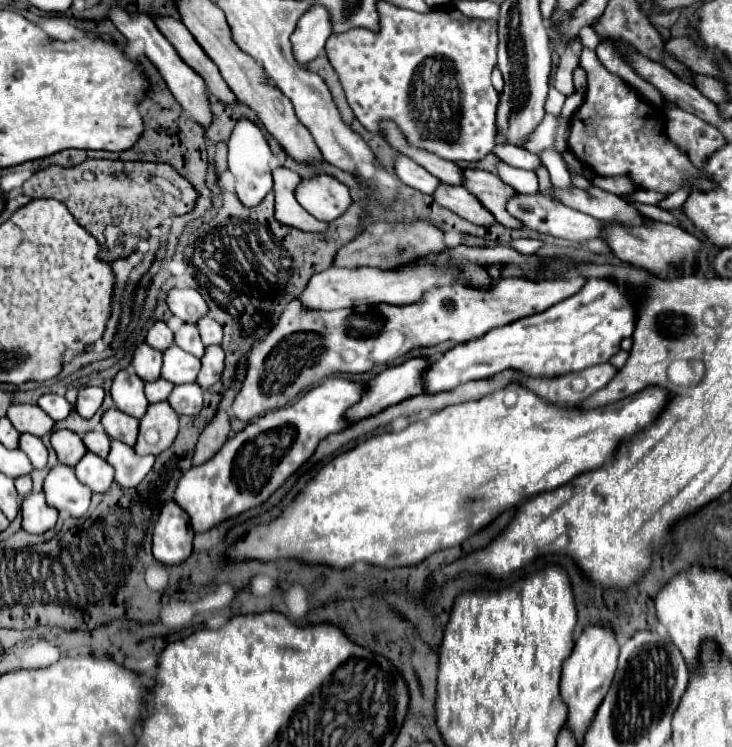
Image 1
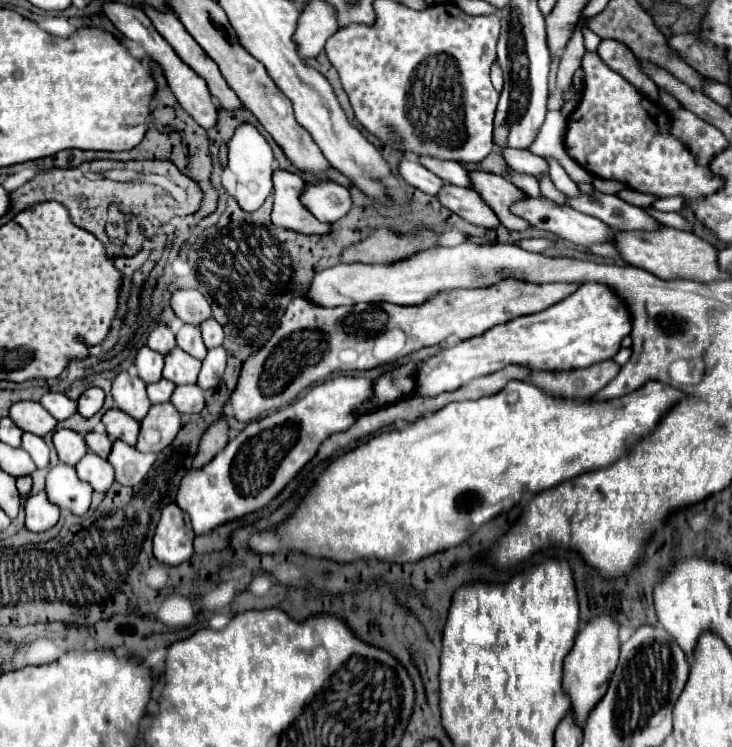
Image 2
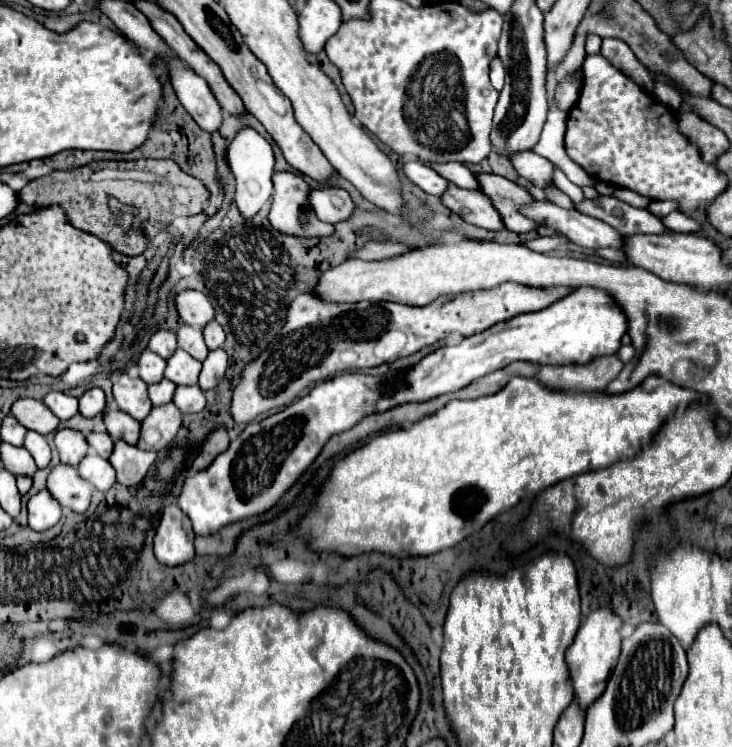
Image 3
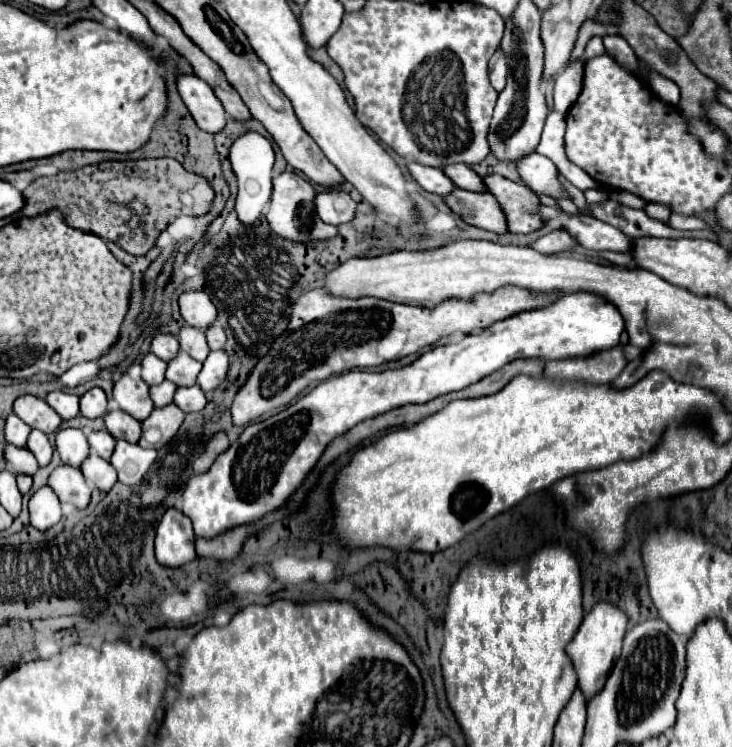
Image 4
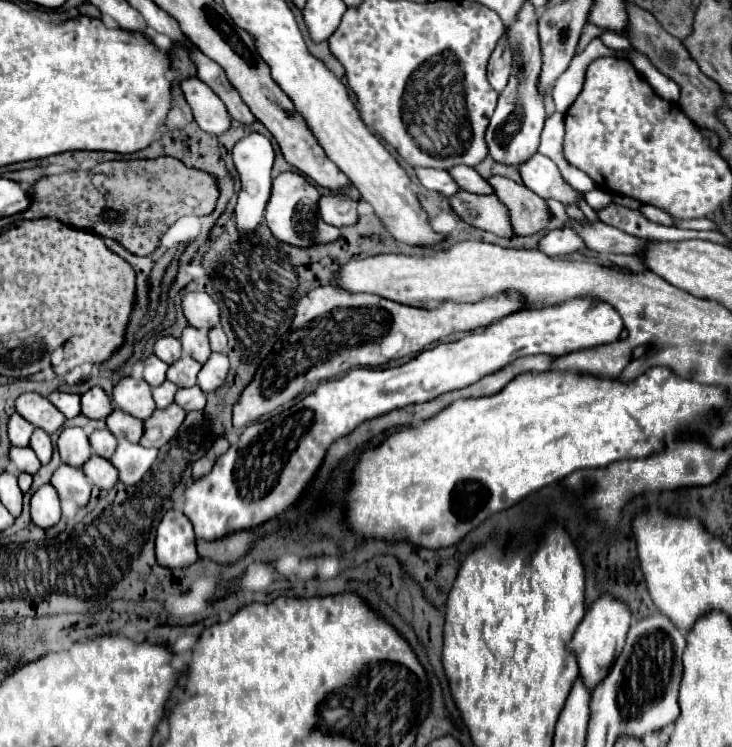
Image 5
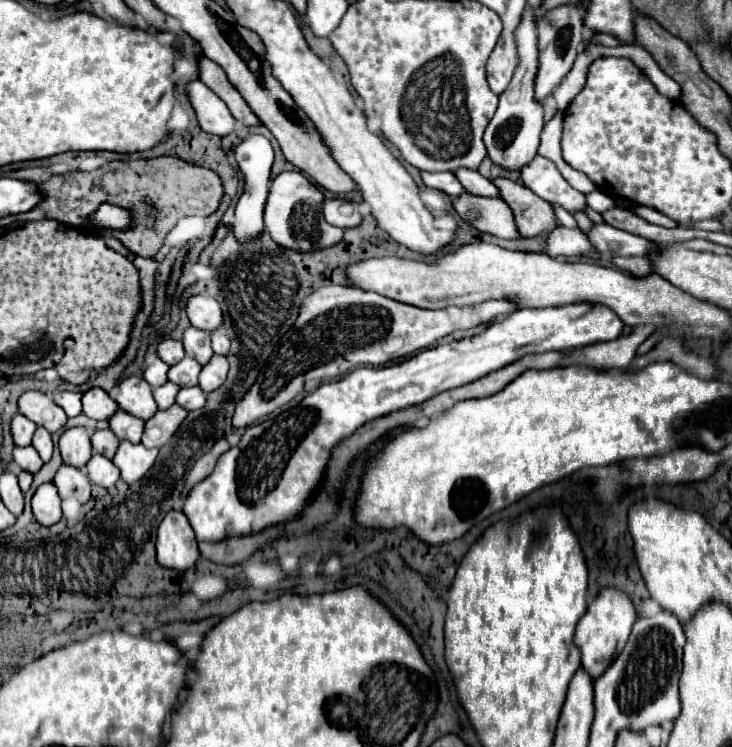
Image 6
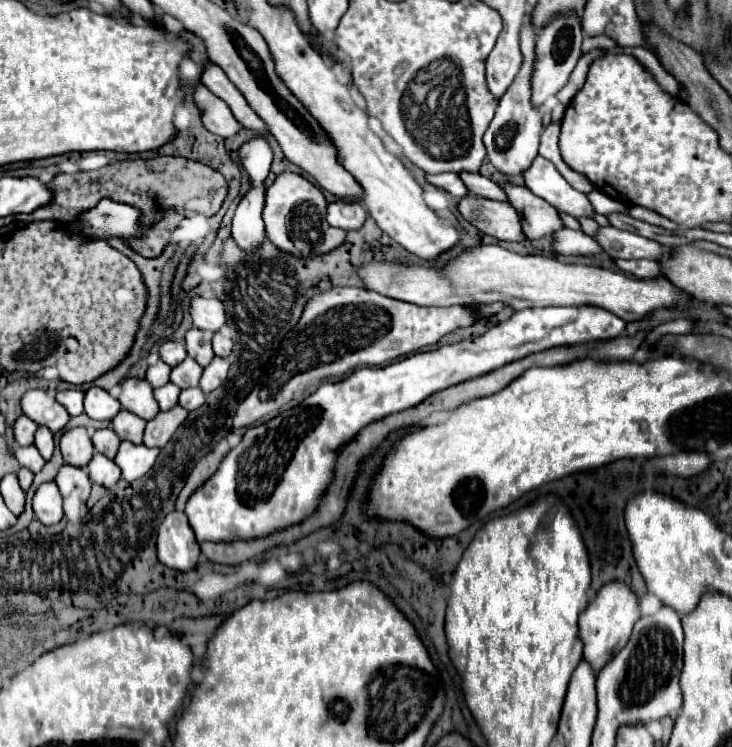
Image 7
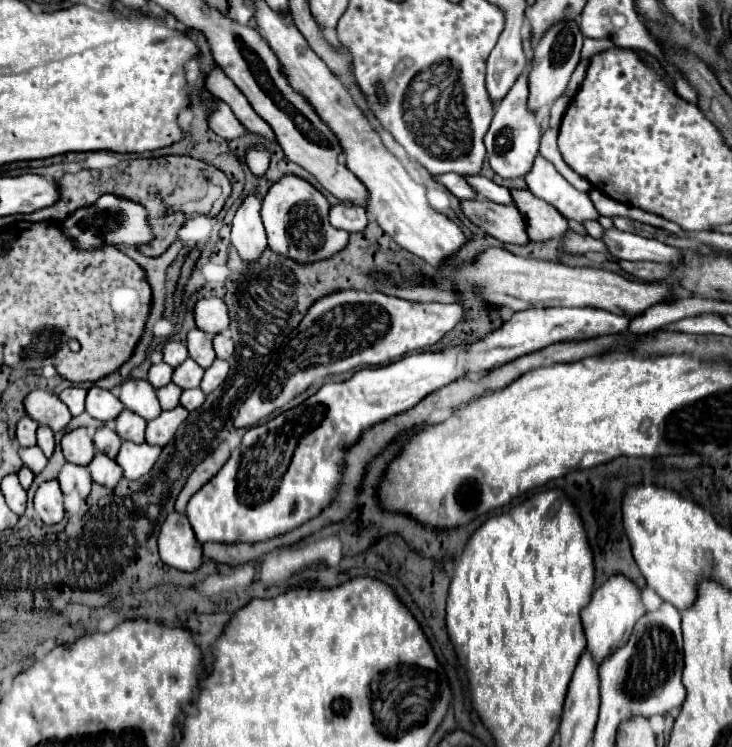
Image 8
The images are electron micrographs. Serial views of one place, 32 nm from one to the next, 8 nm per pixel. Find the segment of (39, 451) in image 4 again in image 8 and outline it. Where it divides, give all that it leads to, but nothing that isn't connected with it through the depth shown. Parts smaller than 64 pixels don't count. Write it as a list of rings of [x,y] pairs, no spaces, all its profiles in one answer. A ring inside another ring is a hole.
[[[40,426],[36,436],[38,436],[38,446],[40,446],[40,448],[42,448],[42,452],[50,458],[50,456],[52,456],[52,452],[54,452],[54,432],[52,432],[50,428]]]

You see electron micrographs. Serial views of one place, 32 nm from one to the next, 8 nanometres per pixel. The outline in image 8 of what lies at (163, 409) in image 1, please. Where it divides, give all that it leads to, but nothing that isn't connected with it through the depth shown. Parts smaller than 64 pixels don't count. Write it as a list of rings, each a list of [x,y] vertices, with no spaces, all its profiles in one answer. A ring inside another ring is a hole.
[[[176,406],[172,410],[162,412],[158,418],[148,422],[146,442],[156,444],[156,446],[166,446],[174,438],[178,426],[188,418],[188,414],[190,412],[184,406]]]

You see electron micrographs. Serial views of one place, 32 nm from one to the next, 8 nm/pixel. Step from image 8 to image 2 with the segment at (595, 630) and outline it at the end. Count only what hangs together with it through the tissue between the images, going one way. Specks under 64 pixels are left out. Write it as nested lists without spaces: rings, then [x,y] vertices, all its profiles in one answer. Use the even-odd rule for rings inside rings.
[[[594,614],[578,632],[572,652],[568,652],[564,660],[564,688],[572,700],[572,708],[580,724],[586,722],[588,712],[596,706],[596,702],[606,694],[612,672],[618,664],[620,640],[618,640],[620,624],[608,614]]]

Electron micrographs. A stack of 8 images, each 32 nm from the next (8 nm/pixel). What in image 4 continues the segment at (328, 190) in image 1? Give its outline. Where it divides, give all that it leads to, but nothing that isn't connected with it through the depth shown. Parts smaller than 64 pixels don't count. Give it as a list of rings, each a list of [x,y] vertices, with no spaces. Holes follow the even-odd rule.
[[[340,190],[320,192],[316,196],[316,212],[326,224],[348,224],[356,216],[356,202]]]

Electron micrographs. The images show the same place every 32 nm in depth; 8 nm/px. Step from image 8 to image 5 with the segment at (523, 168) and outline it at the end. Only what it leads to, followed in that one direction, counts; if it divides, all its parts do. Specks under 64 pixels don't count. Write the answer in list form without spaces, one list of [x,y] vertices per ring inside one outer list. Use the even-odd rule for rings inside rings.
[[[524,2],[518,14],[518,20],[516,24],[512,24],[508,34],[510,34],[510,44],[512,44],[516,62],[512,68],[508,86],[502,90],[496,112],[486,130],[486,144],[488,144],[490,156],[496,162],[508,164],[508,166],[520,166],[524,164],[524,160],[530,160],[536,154],[540,144],[540,132],[544,128],[544,118],[546,118],[544,102],[536,88],[542,60],[540,60],[540,42],[538,42],[538,14],[532,4]]]

